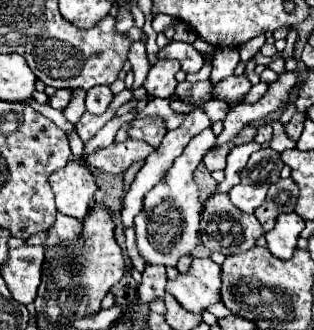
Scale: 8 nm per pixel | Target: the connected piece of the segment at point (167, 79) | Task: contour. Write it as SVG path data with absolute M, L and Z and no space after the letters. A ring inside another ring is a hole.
M158 59L158 63L150 67L148 77L144 81L144 89L148 91L148 95L170 99L174 95L174 89L176 89L174 75L178 73L178 69L180 69L178 61Z

